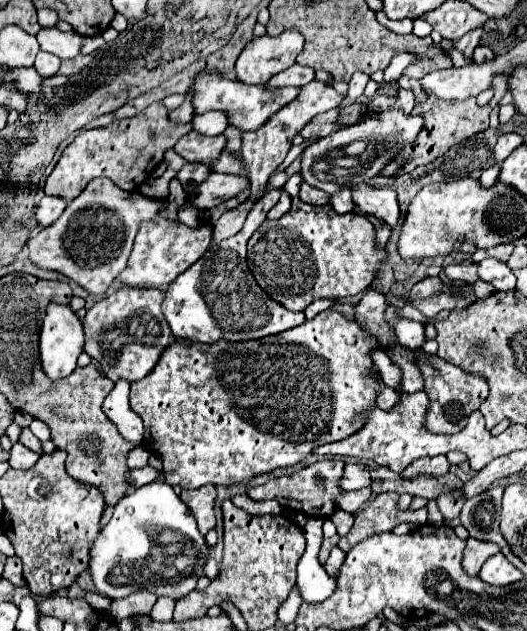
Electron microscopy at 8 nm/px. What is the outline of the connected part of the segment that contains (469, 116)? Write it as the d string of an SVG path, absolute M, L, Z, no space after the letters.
M499 74L495 76L493 80L493 90L495 90L495 96L489 104L485 106L479 106L477 100L463 100L463 102L441 102L441 98L429 94L427 102L417 106L413 110L413 114L423 114L425 118L425 126L421 130L421 134L417 136L417 140L413 144L409 144L407 148L399 150L399 154L395 156L395 160L385 166L381 170L381 174L385 176L401 176L401 174L409 174L413 172L417 166L425 166L429 162L433 162L437 156L445 154L447 148L451 148L453 144L477 134L477 132L483 132L489 128L489 112L499 104L499 100L505 96L505 92L509 90L507 88L507 74Z

